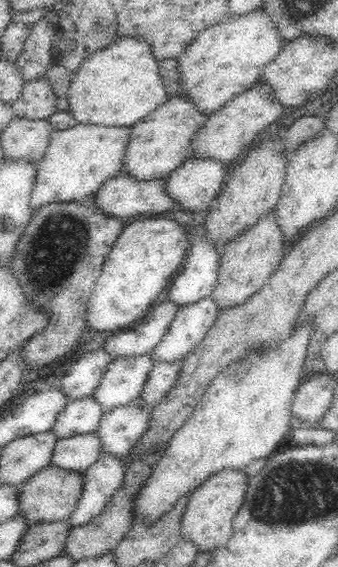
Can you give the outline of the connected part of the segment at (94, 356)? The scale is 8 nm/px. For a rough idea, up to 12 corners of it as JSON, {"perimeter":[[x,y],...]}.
{"perimeter":[[85,351],[62,377],[71,400],[93,394],[115,356]]}

